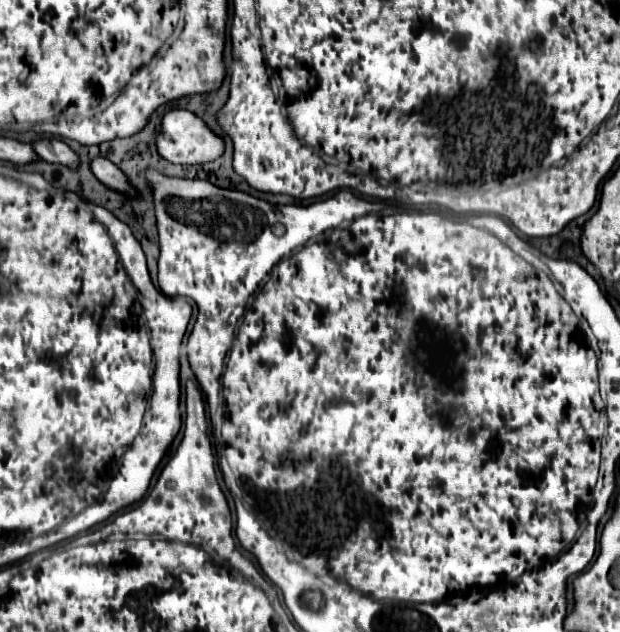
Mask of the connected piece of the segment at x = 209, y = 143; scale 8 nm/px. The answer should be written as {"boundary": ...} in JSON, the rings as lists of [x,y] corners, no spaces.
{"boundary":[[[169,110],[163,118],[163,128],[157,136],[157,150],[171,164],[195,166],[195,164],[207,164],[207,162],[217,160],[225,150],[225,142],[223,142],[221,136],[213,134],[213,130],[193,112],[189,112],[189,110]]]}

